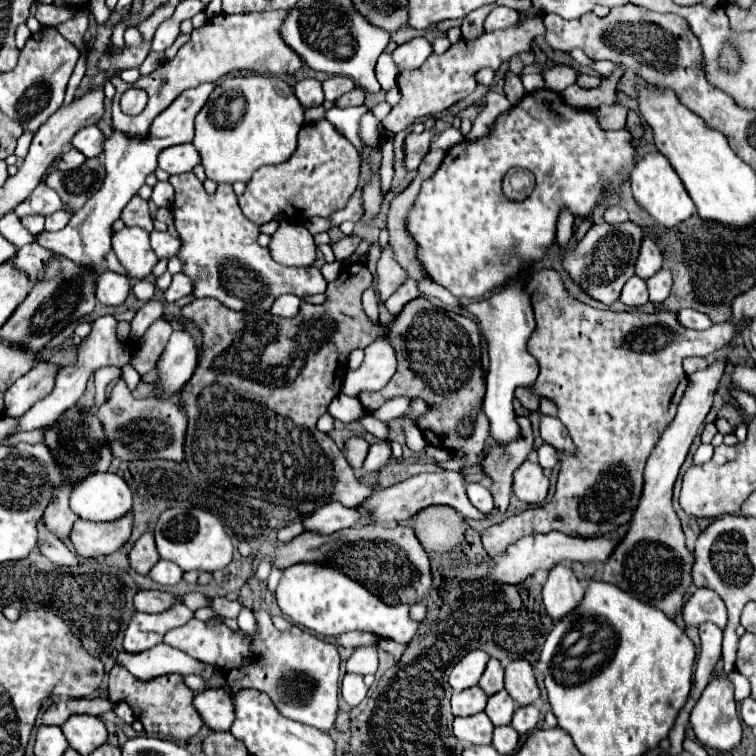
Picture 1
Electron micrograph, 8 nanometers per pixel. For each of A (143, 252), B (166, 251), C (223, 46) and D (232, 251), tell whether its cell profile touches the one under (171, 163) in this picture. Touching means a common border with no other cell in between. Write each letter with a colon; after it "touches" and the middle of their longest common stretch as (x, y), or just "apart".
A: apart
B: apart
C: apart
D: touches (181, 173)

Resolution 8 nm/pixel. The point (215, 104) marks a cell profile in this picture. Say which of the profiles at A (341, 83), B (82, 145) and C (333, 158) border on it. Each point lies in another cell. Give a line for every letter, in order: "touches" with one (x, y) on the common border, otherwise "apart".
A: touches (323, 90)
B: apart
C: touches (283, 161)

